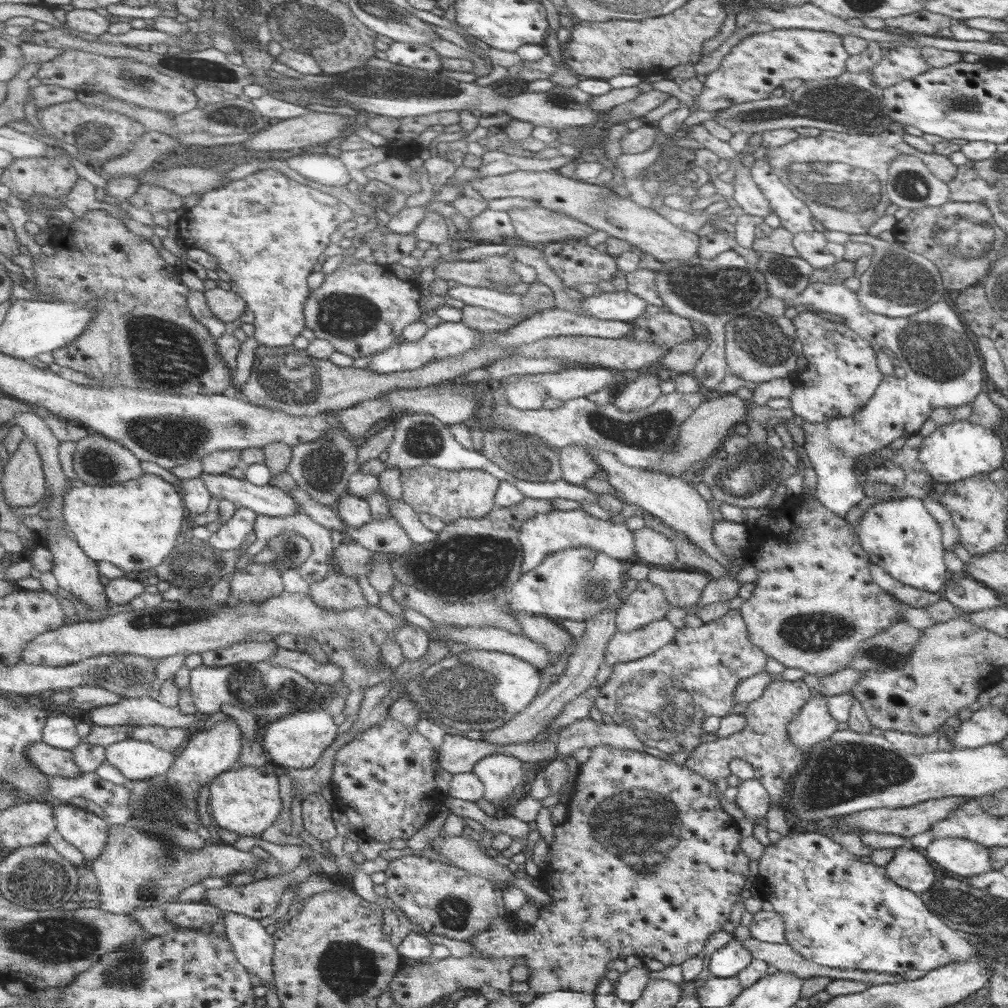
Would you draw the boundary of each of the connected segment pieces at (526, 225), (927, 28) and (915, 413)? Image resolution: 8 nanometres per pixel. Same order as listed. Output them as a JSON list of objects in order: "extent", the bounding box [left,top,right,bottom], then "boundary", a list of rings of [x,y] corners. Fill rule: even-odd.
[{"extent":[508,206,597,248],"boundary":[[[538,206],[514,207],[508,212],[518,240],[540,248],[566,238],[584,241],[587,236],[597,234],[595,229],[583,222]]]},{"extent":[885,8,956,37],"boundary":[[[926,8],[906,16],[887,18],[885,20],[886,28],[899,28],[909,34],[915,33],[930,37],[939,36],[942,29],[950,29],[956,22],[956,19],[945,14],[930,12]]]},{"extent":[784,283,985,518],"boundary":[[[810,283],[796,298],[784,300],[787,308],[805,304],[808,311],[838,316],[842,324],[861,334],[874,348],[881,348],[893,364],[902,366],[907,374],[888,376],[886,384],[882,384],[877,394],[854,416],[820,423],[802,423],[801,428],[806,432],[806,442],[802,446],[817,473],[815,496],[838,517],[845,518],[846,513],[866,498],[855,475],[858,458],[862,461],[870,452],[886,448],[896,438],[907,439],[918,434],[934,409],[966,406],[984,390],[985,370],[982,370],[976,342],[966,336],[959,314],[948,306],[946,300],[948,298],[942,298],[923,311],[902,318],[882,316],[866,310],[857,303],[856,292],[842,283]]]}]

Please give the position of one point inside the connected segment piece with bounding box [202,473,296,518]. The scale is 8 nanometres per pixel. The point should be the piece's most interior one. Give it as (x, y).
(269, 500)

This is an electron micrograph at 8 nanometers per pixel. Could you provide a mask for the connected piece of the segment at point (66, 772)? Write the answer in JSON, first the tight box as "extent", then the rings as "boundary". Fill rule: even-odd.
{"extent":[29,741,83,778],"boundary":[[[44,741],[31,744],[29,758],[51,777],[78,778],[83,775],[83,770],[79,767],[73,751],[50,746]]]}

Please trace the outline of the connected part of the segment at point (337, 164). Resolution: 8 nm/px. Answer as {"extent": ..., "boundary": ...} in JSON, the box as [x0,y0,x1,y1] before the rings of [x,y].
{"extent":[288,154,352,186],"boundary":[[[300,154],[288,158],[288,166],[302,177],[324,186],[348,186],[352,182],[339,157],[334,158],[328,154]]]}

